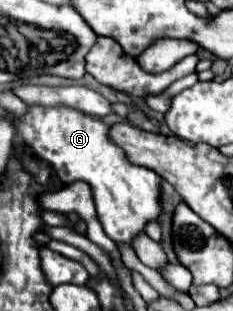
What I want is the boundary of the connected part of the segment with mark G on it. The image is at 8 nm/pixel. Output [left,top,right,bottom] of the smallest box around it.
[16,105,160,245]

